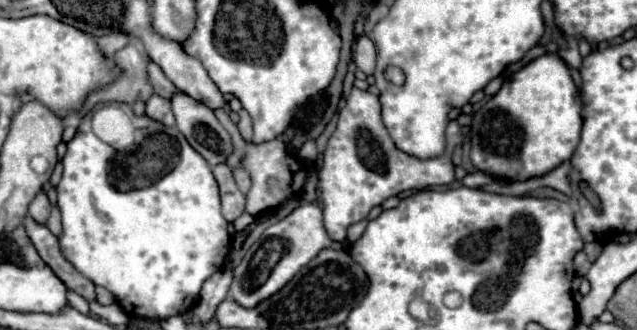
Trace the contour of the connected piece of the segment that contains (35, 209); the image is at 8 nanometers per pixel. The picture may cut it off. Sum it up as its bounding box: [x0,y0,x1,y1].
[29,191,51,223]

